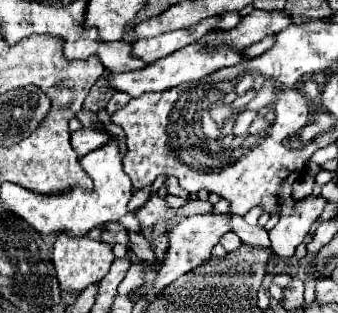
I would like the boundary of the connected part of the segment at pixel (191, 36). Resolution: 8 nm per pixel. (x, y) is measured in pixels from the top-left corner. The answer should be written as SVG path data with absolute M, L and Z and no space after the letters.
M210 17L210 19L204 19L188 29L178 29L178 31L172 31L172 33L162 33L162 35L156 35L156 37L150 37L150 39L138 39L132 43L132 53L136 57L140 57L142 61L146 63L154 63L170 53L174 53L176 49L188 45L188 43L194 43L198 41L204 33L212 31L216 27L216 23L220 21L222 17Z

